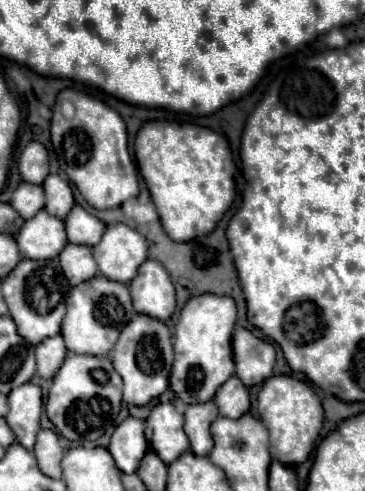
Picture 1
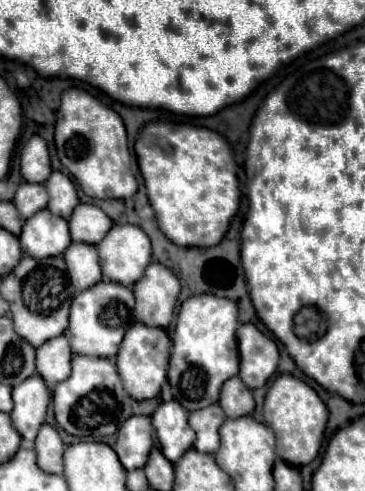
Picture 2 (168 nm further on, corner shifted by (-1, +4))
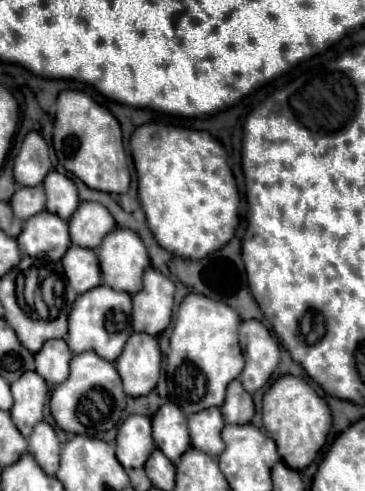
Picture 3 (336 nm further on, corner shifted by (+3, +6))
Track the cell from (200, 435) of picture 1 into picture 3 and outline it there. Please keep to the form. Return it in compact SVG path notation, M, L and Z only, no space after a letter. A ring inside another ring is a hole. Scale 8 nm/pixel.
M219 408L199 410L197 414L189 416L189 434L191 434L191 446L197 450L205 450L209 456L219 456L225 448L221 440L221 430L225 422L219 412Z

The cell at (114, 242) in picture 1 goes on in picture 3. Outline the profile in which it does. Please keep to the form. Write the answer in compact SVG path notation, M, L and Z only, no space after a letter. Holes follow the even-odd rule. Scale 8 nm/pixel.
M129 228L113 230L113 234L107 234L105 242L101 242L97 248L97 258L101 262L103 284L129 294L141 290L143 270L151 262L147 248L137 232Z

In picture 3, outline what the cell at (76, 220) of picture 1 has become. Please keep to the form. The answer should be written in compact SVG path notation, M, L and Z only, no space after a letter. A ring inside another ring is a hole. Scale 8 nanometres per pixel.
M81 202L69 220L69 234L75 246L95 250L103 236L115 230L115 220L109 210L99 202Z

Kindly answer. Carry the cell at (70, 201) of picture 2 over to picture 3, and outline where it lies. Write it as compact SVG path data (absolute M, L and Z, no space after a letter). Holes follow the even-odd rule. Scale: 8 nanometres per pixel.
M51 170L45 176L43 188L45 188L45 194L47 194L47 210L51 214L57 214L57 216L69 220L69 216L79 206L77 186L73 184L73 180L59 174L57 170Z

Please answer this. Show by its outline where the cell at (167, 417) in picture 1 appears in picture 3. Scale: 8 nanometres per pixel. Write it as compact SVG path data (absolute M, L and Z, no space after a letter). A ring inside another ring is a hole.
M173 402L163 404L152 417L152 436L155 445L171 462L177 462L189 450L187 416Z

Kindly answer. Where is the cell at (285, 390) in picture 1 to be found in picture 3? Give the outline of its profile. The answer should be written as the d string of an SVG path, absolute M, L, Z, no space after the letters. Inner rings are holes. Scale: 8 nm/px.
M279 376L263 396L263 426L273 436L279 456L293 470L309 466L327 440L331 428L331 412L323 398L297 376Z

